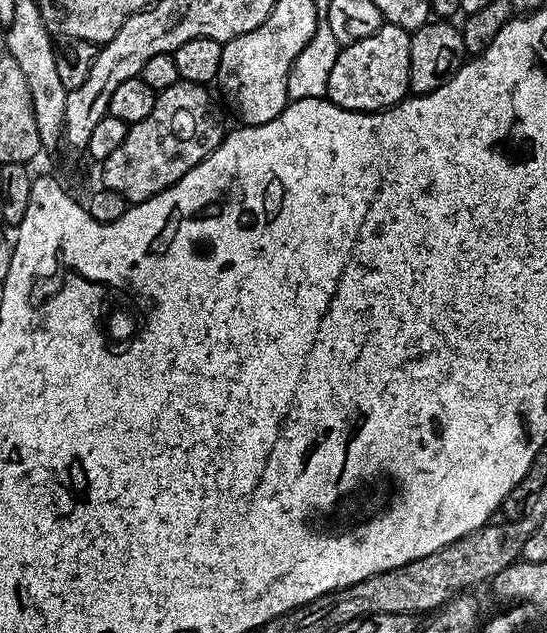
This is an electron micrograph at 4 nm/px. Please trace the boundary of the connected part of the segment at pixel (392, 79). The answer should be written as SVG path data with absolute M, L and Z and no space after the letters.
M385 24L373 36L365 36L365 40L357 40L353 44L342 47L337 56L337 64L333 64L333 72L329 72L329 84L326 97L331 103L346 110L362 110L374 112L396 106L409 94L409 44L411 34L405 28Z

